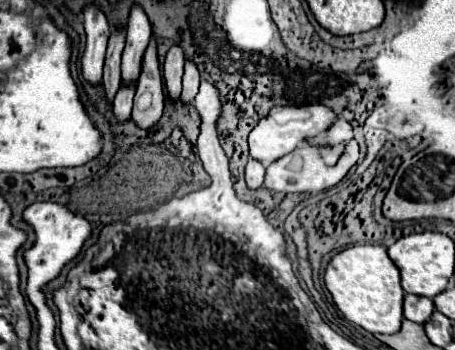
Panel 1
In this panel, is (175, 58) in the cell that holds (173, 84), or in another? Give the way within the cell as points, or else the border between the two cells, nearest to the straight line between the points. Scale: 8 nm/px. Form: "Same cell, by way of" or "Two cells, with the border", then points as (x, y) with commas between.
Same cell, by way of (171, 71)

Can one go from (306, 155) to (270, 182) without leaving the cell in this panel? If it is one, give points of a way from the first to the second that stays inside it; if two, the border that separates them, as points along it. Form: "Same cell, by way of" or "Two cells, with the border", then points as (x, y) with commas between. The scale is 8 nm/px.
Same cell, by way of (304, 175), (270, 179)

